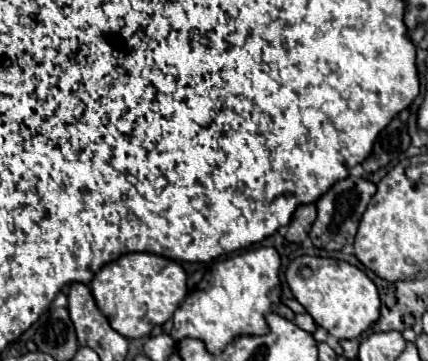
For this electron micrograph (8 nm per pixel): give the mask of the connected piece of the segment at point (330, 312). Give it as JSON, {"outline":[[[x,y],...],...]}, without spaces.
{"outline":[[[303,255],[289,263],[285,277],[295,299],[307,309],[315,323],[337,339],[355,339],[379,319],[381,299],[375,283],[347,261]]]}

